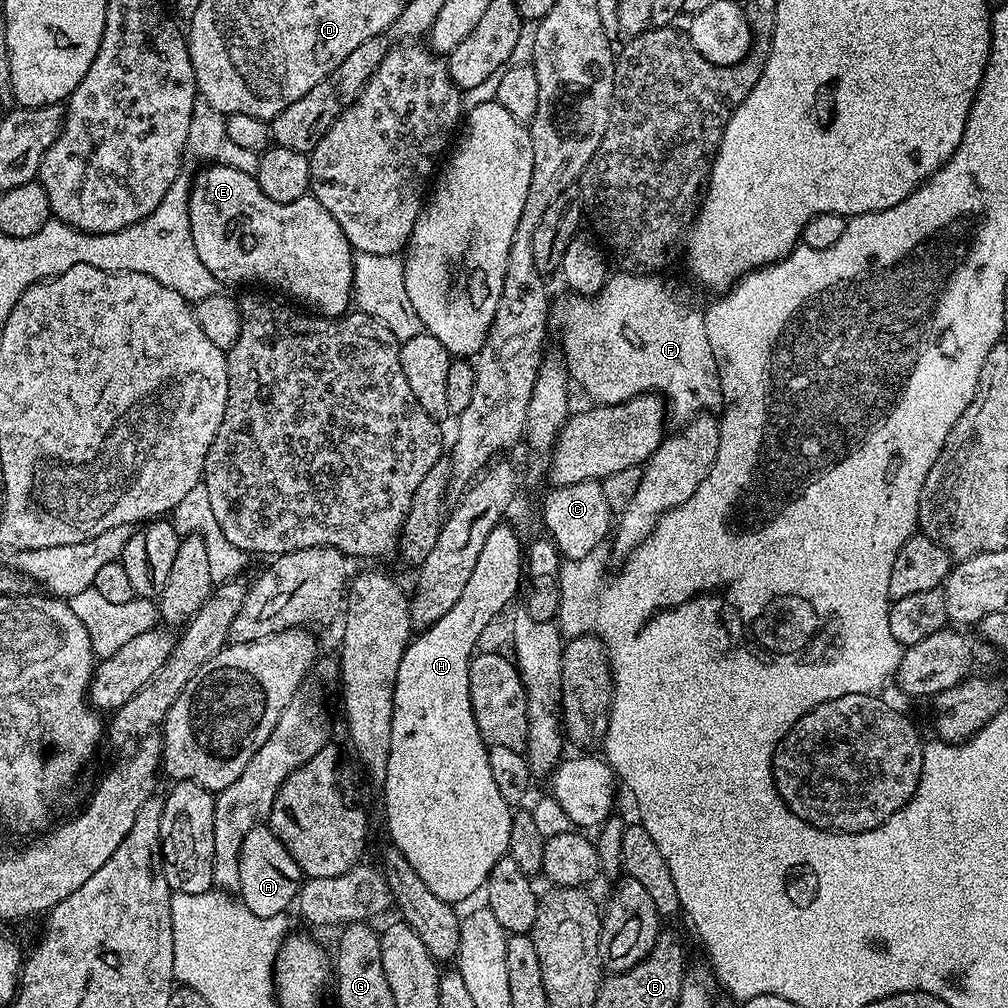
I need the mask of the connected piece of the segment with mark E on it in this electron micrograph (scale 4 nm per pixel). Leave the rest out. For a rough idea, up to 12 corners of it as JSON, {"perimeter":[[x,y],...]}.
{"perimeter":[[201,167],[190,234],[221,286],[265,284],[339,318],[354,249],[311,194]]}

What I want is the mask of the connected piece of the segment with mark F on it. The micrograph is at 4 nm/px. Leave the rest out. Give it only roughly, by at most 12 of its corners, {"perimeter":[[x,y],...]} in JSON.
{"perimeter":[[659,275],[569,295],[559,351],[591,403],[719,409],[704,317]]}

